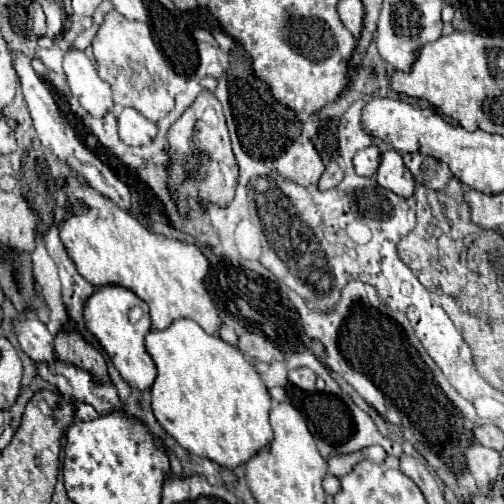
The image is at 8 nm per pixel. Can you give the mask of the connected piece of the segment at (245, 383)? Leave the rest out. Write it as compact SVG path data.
M175 320L165 330L149 330L145 336L145 348L157 368L155 382L149 388L153 414L165 432L187 452L205 456L225 468L235 468L249 460L257 448L263 448L273 440L273 430L269 426L271 396L257 370L235 346L227 344L219 336L207 334L193 320Z

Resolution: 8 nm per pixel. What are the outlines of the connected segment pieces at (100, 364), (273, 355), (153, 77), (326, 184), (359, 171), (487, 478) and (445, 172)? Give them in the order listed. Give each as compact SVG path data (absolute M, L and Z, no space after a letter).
M69 324L69 330L63 330L55 336L57 344L55 344L55 352L57 358L65 364L71 364L75 368L87 370L93 376L93 382L107 382L109 374L107 374L107 366L105 366L105 358L101 356L99 350L91 348L75 330L73 324Z
M241 334L237 348L247 358L257 362L275 362L283 358L283 354L271 342L267 342L263 336L257 336L257 334Z
M111 10L105 14L103 24L99 26L91 46L97 60L99 76L105 82L109 82L115 104L131 106L153 122L163 118L173 108L173 98L167 90L169 64L165 62L162 51L153 42L147 24L127 20L119 12Z
M327 166L327 170L321 174L321 178L319 178L319 184L317 184L317 188L319 190L329 190L329 188L335 188L337 184L339 184L339 180L343 178L343 174L339 172L339 168L337 166Z
M369 146L359 150L353 156L353 166L355 166L355 174L357 176L373 176L377 172L379 166L379 148L377 146Z
M473 442L465 450L465 462L467 462L469 472L477 480L479 492L481 494L489 494L491 482L497 478L497 470L499 470L499 464L501 464L501 456L495 450L485 448L485 446Z
M421 152L403 154L403 162L411 170L415 180L427 188L441 190L447 184L447 180L451 178L447 164L443 164L441 160L435 160L431 156L423 156Z

